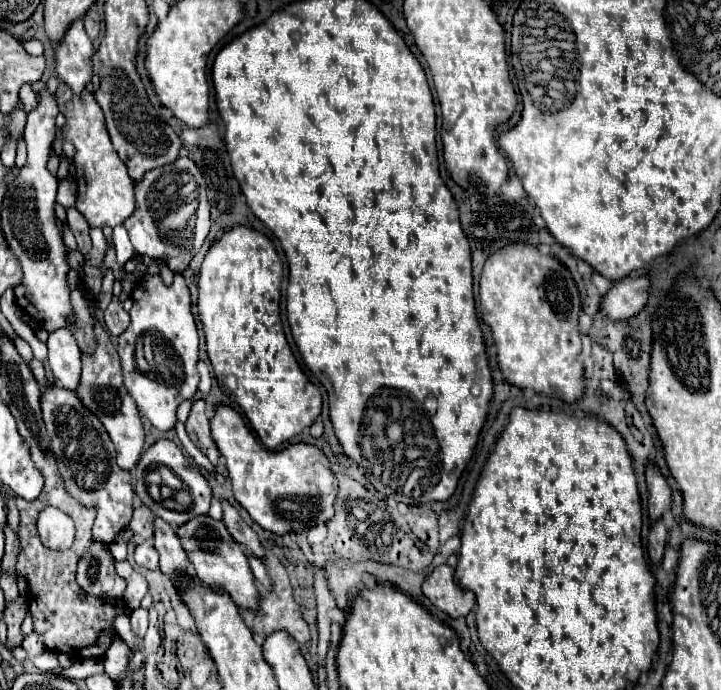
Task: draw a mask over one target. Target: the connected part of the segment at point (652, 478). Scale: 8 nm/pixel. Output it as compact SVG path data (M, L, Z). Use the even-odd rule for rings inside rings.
M649 461L645 467L649 487L649 517L651 521L657 521L671 505L671 489L655 463Z

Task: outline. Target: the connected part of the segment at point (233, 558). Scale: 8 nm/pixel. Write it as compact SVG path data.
M209 515L195 517L189 523L181 525L177 529L177 535L181 539L181 545L187 551L189 561L193 563L193 567L197 571L197 577L205 585L209 585L211 589L225 591L235 601L235 605L239 609L257 613L257 605L259 605L261 593L259 593L259 589L255 585L255 579L253 579L253 573L251 573L247 555L245 555L243 547L233 541L233 537L225 529L223 521L213 521Z

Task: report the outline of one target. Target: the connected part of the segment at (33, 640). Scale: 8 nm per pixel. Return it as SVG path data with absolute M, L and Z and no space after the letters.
M33 629L33 633L29 633L25 639L23 639L23 649L31 655L31 657L35 657L35 655L39 655L45 647L43 647L43 641L41 641L41 635Z

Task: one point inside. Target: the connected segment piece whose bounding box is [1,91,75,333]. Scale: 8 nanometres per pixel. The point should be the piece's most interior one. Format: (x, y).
(28, 217)

